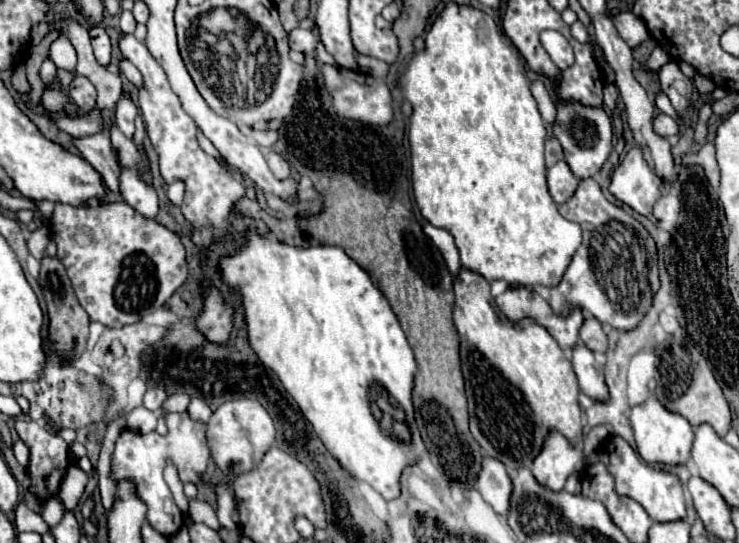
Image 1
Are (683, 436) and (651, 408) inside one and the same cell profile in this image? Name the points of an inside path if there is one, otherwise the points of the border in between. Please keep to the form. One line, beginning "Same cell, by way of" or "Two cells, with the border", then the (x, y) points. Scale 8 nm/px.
Same cell, by way of (668, 421)

